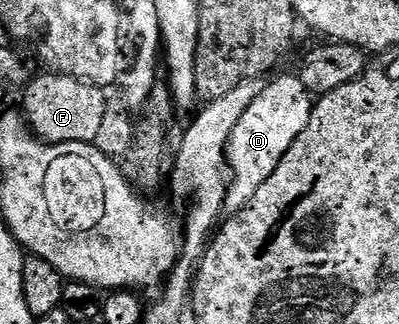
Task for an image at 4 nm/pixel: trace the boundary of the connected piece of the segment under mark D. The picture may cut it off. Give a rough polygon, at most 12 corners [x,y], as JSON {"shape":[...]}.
{"shape":[[297,75],[267,81],[224,149],[230,210],[243,206],[307,127]]}

